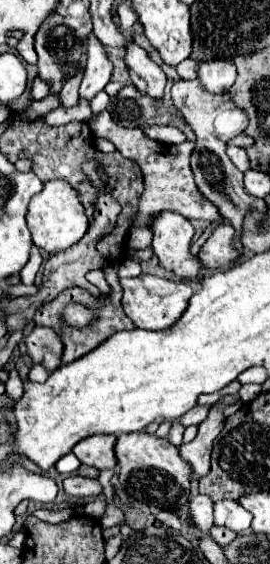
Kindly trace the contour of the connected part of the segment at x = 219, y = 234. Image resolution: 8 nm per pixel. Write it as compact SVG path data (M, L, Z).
M230 223L218 225L206 243L198 251L198 259L204 263L206 269L216 271L220 267L228 267L236 259L236 251L232 249L232 237L234 237L234 227Z

